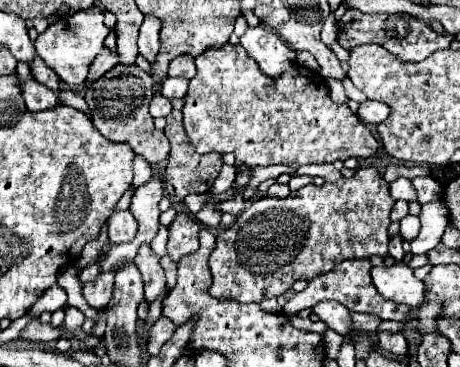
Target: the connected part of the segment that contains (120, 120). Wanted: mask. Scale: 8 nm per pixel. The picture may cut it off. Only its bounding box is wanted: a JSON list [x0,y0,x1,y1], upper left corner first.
[85,65,169,167]

